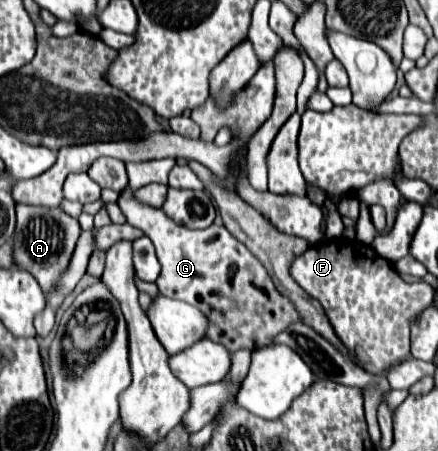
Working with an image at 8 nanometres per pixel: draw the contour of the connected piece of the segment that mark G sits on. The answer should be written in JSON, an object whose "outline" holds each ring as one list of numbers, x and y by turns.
{"outline":[[129,185,119,193,117,203,127,223,141,229,155,245,161,263,161,275,155,283,161,295,195,305,209,319,207,337,211,341,225,345,229,351,259,349,267,347,289,323,301,321,293,303,275,289,259,259,223,225,213,223,203,231,185,229,185,225,177,225,165,217,163,209,153,209,137,201,135,189]]}

